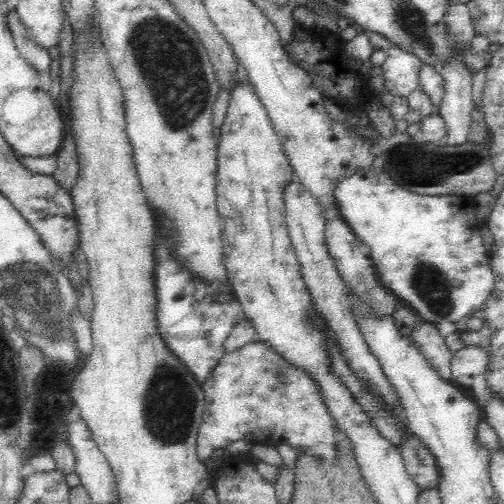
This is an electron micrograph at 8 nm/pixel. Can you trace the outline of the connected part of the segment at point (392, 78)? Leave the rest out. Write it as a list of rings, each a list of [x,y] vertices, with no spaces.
[[[390,41],[390,44],[385,46],[383,51],[387,54],[386,60],[380,65],[384,92],[389,92],[395,97],[407,96],[414,88],[419,86],[419,72],[423,63],[422,57],[418,57],[411,50],[404,49],[402,45],[398,45],[394,41]]]

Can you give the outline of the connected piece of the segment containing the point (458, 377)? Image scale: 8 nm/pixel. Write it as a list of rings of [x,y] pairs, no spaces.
[[[465,346],[460,352],[451,356],[449,381],[470,387],[475,376],[484,374],[486,362],[488,358],[483,350],[475,346]]]

